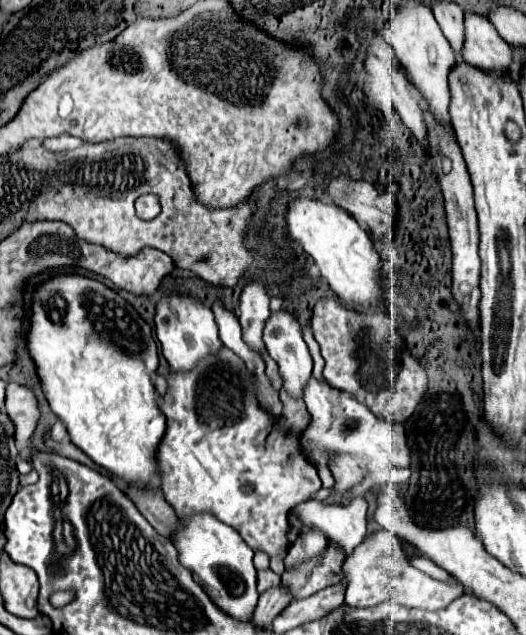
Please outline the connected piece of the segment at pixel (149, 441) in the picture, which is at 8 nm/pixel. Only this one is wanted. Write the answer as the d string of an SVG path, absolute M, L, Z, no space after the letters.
M78 273L54 275L40 283L32 293L30 309L28 355L36 367L50 409L66 425L70 441L118 479L148 487L152 475L158 475L156 445L166 429L166 419L158 409L158 395L150 379L158 367L158 351L148 323L118 291Z

